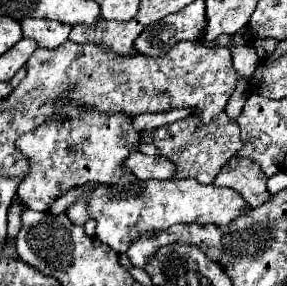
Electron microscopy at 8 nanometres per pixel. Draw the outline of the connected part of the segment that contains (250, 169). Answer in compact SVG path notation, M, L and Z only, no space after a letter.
M234 156L220 170L214 184L236 190L238 194L242 194L242 198L248 202L248 206L256 208L256 206L262 206L266 200L270 200L266 180L268 180L266 174L260 170L260 166L256 162L252 162L250 158Z

